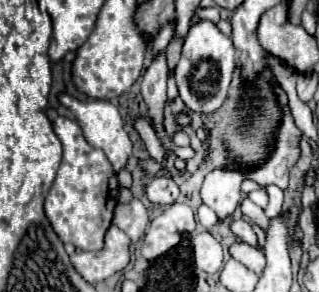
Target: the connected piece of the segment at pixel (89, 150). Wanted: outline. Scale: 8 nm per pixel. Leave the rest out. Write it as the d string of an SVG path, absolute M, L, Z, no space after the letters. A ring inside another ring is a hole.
M47 108L47 116L53 124L57 138L63 144L63 160L57 170L57 178L45 198L45 216L63 244L73 244L77 250L101 250L105 246L103 236L111 226L115 212L119 182L111 168L111 162L83 136L83 130L75 120L59 116L53 108Z

